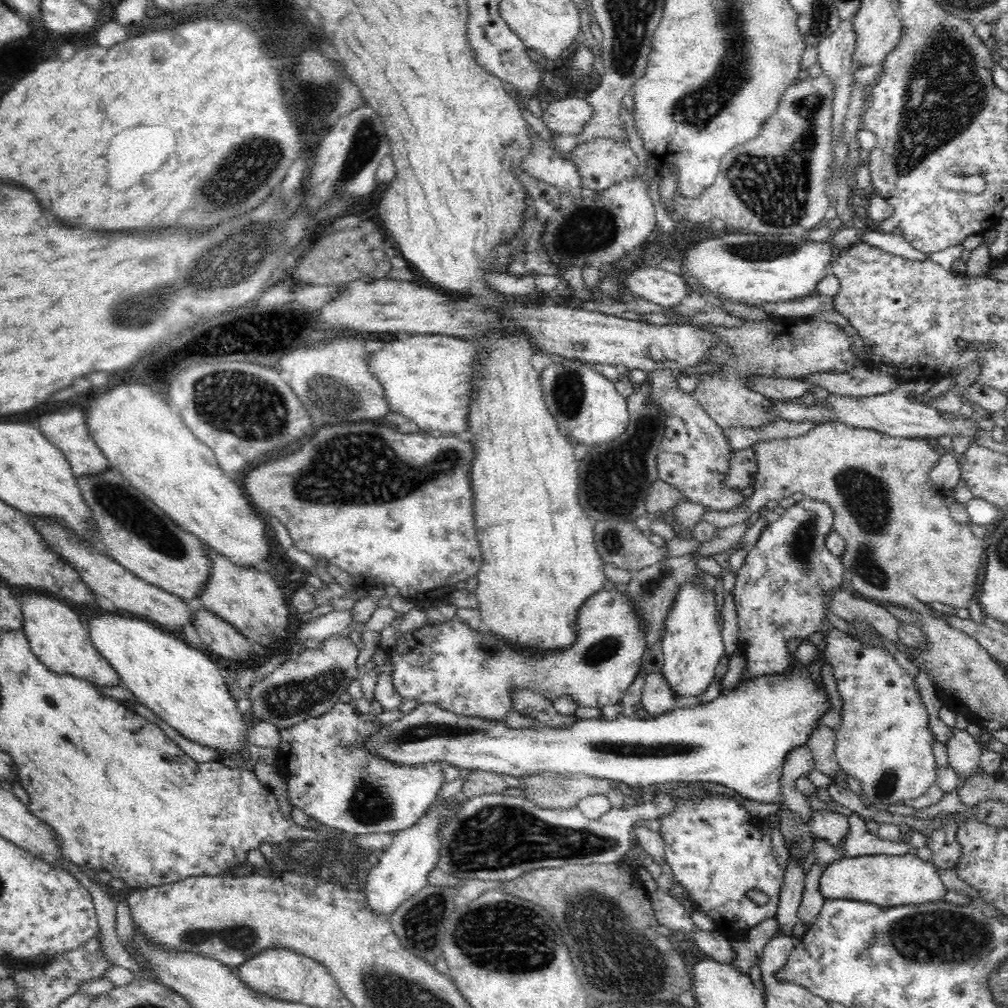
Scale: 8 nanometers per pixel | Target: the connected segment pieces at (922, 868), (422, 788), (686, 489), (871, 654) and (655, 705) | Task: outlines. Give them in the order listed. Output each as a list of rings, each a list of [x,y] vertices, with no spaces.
[[[910,853],[843,856],[828,864],[820,880],[820,893],[825,900],[858,900],[882,907],[928,904],[944,899],[947,892],[936,865]]]
[[[341,701],[336,702],[332,710],[322,714],[322,716],[316,718],[308,718],[308,720],[302,720],[298,724],[294,724],[292,728],[280,728],[280,744],[277,752],[277,759],[275,764],[286,781],[289,792],[289,799],[291,803],[301,808],[306,814],[307,818],[314,818],[321,824],[330,826],[330,828],[338,828],[344,833],[350,833],[351,835],[363,835],[368,833],[379,833],[379,832],[398,832],[410,826],[416,824],[416,820],[420,816],[424,815],[424,812],[429,808],[430,804],[436,799],[436,795],[445,780],[443,779],[443,769],[442,764],[439,762],[428,762],[428,764],[418,764],[418,766],[399,766],[395,762],[390,762],[389,760],[384,760],[381,756],[374,756],[369,750],[363,746],[365,743],[365,738],[370,736],[372,733],[379,731],[384,725],[382,723],[374,723],[374,716],[363,717],[361,714],[357,714],[354,709],[357,707],[352,707],[350,703],[342,703]]]
[[[650,370],[646,377],[650,383],[653,406],[667,416],[665,436],[656,454],[659,480],[677,488],[685,500],[704,505],[707,511],[738,508],[747,498],[742,495],[742,490],[734,492],[724,485],[734,452],[724,430],[716,425],[693,395],[678,388],[674,371]]]
[[[836,628],[830,632],[827,636],[826,648],[824,651],[825,662],[832,665],[834,668],[834,676],[838,683],[838,691],[841,696],[843,710],[840,712],[842,723],[837,728],[837,741],[835,753],[839,768],[843,770],[850,778],[858,778],[863,789],[863,793],[874,803],[874,804],[894,804],[900,802],[900,800],[908,800],[918,798],[922,796],[934,782],[936,782],[936,760],[932,753],[932,744],[934,744],[934,733],[928,727],[928,712],[926,706],[922,701],[920,691],[918,691],[918,684],[916,680],[908,674],[908,671],[902,667],[901,663],[895,659],[895,657],[888,652],[888,649],[884,647],[864,647],[861,642],[856,638],[846,636],[846,633]]]
[[[656,672],[646,674],[644,690],[642,690],[641,702],[650,714],[656,716],[676,708],[676,695],[670,689],[664,673]]]

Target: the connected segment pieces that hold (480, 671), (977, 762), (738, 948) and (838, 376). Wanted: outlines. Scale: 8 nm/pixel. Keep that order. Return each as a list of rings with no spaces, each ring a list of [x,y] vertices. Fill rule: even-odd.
[[[602,589],[591,595],[579,608],[576,619],[577,635],[571,647],[536,651],[510,645],[492,631],[476,631],[461,620],[458,615],[440,624],[428,624],[405,632],[397,638],[395,646],[387,652],[387,660],[392,664],[392,683],[403,700],[416,700],[417,704],[437,704],[454,714],[504,720],[512,712],[512,694],[523,689],[538,692],[548,700],[555,701],[560,696],[570,696],[577,706],[598,711],[608,704],[619,704],[625,692],[634,684],[641,669],[642,656],[647,646],[641,620],[631,606],[629,596],[620,590]]]
[[[955,728],[951,739],[947,742],[949,766],[953,768],[957,776],[962,776],[964,782],[970,780],[972,774],[983,772],[982,760],[980,760],[980,744],[972,737],[966,728]]]
[[[775,917],[752,927],[746,932],[746,940],[732,940],[732,951],[736,953],[736,960],[731,963],[742,974],[750,974],[750,968],[761,962],[764,948],[772,937],[778,932],[778,920]]]
[[[864,362],[861,367],[854,367],[848,372],[828,371],[817,372],[809,374],[807,377],[802,377],[802,381],[815,384],[826,388],[831,394],[836,396],[874,396],[887,392],[892,392],[900,386],[901,382],[895,377],[886,374],[885,372],[878,372],[869,368],[869,363]]]

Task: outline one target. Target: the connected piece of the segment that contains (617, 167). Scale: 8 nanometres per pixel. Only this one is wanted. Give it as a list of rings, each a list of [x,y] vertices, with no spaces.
[[[626,134],[625,139],[612,139],[612,137],[596,137],[591,141],[576,145],[571,150],[571,161],[576,165],[584,188],[603,191],[612,185],[634,178],[638,168],[638,157],[632,148]]]

